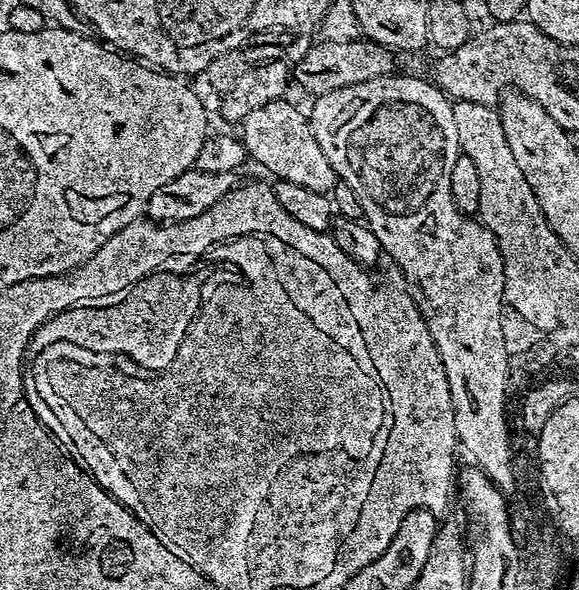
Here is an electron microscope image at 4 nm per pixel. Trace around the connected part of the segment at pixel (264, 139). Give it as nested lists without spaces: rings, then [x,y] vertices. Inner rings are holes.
[[[280,100],[273,104],[265,104],[265,108],[257,108],[257,112],[253,112],[242,122],[241,137],[247,149],[247,157],[252,163],[256,162],[257,165],[264,166],[272,174],[272,179],[302,184],[305,188],[313,188],[313,192],[330,195],[337,181],[333,164],[329,164],[325,152],[321,150],[321,144],[317,142],[317,136],[313,134],[308,115],[304,111],[302,114],[293,103],[287,101]]]

